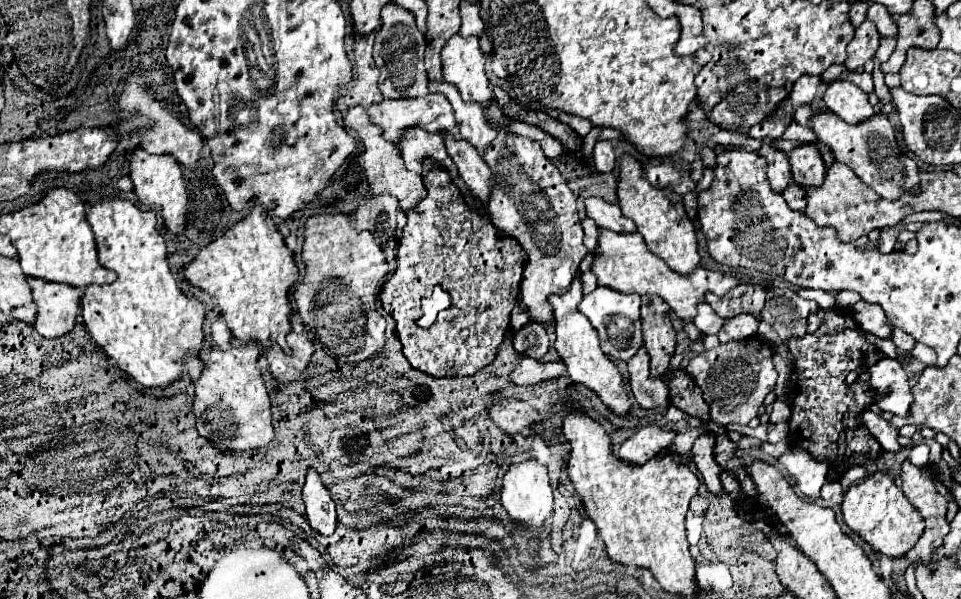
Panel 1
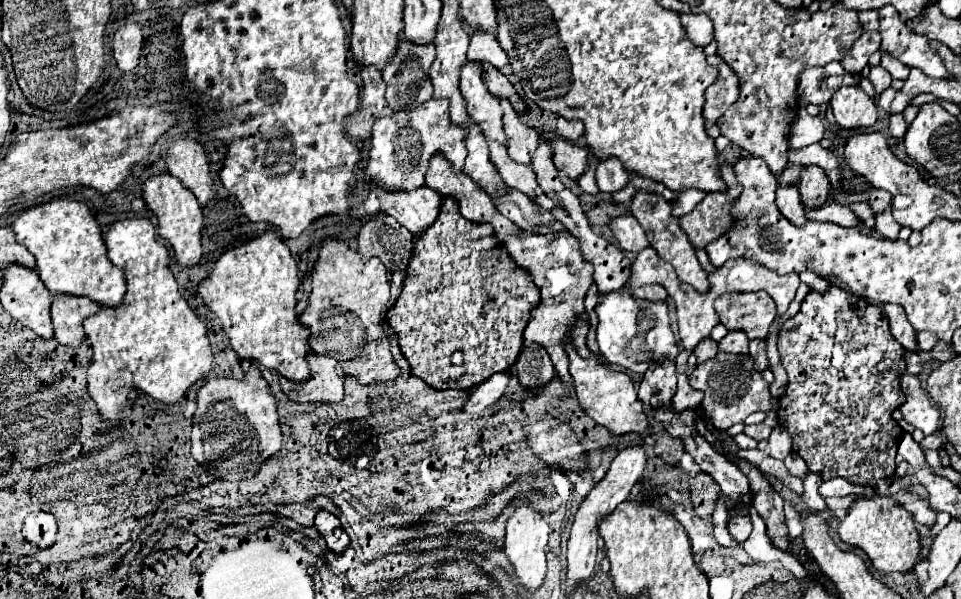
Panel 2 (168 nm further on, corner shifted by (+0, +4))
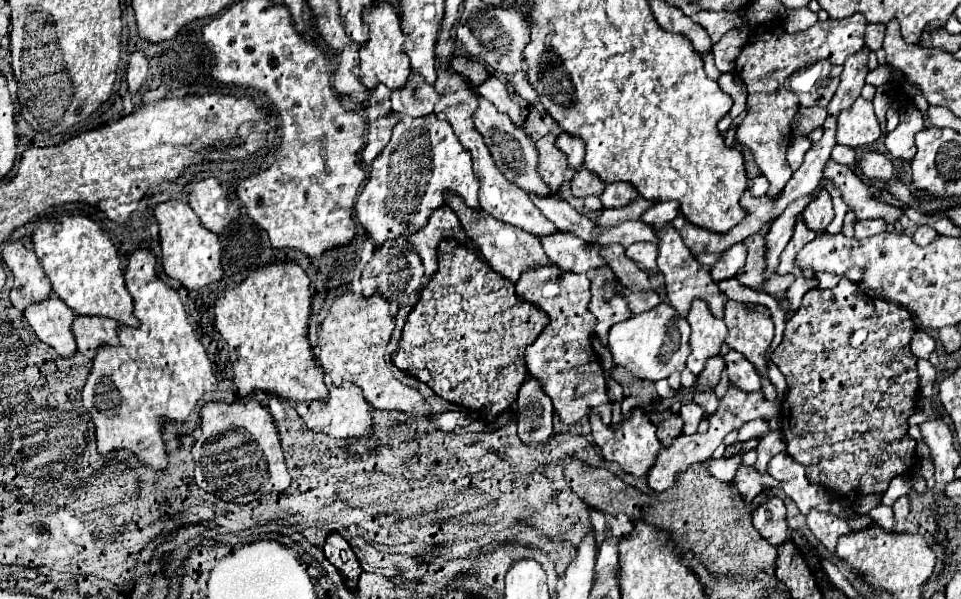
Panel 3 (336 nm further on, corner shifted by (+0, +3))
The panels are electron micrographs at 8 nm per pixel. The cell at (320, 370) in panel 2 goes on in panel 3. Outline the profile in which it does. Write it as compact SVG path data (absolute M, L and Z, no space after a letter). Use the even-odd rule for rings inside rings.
M342 383L338 387L330 387L326 401L312 401L312 403L296 403L298 415L306 421L312 431L324 431L330 437L362 437L370 433L372 417L370 405L366 403L362 391L352 383Z

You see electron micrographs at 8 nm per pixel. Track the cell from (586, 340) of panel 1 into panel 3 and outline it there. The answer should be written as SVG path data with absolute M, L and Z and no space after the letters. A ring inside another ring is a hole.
M634 407L630 409L630 417L622 419L620 423L610 423L604 425L600 413L590 413L590 425L592 425L592 437L596 441L596 445L602 449L604 459L610 461L618 461L620 467L626 473L632 473L634 477L642 477L650 471L650 467L656 461L660 447L660 441L656 437L656 427L650 423L650 419L646 417L642 407Z

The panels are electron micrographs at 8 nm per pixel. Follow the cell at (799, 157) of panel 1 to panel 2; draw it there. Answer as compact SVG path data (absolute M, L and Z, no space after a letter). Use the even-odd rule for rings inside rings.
M806 166L802 170L798 190L802 194L802 204L808 210L814 210L814 208L820 208L828 202L830 182L828 182L826 174L822 174L822 170L818 170L818 166Z

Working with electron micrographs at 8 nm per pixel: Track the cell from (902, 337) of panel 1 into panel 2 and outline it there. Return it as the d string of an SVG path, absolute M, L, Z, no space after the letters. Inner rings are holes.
M918 332L918 348L920 350L932 350L938 342L938 336L936 334L930 334L930 332Z

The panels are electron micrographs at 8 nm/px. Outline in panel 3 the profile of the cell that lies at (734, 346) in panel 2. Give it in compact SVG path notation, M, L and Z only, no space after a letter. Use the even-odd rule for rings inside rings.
M728 351L724 355L726 361L726 373L728 379L740 387L742 391L758 391L760 389L760 377L754 371L754 365L746 361L746 357L738 355L738 351Z

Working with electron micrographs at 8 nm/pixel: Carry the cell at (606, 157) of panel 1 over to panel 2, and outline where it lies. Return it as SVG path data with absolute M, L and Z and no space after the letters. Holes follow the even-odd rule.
M610 158L610 162L600 162L596 168L596 184L602 194L614 194L622 190L630 182L626 168L616 158Z

